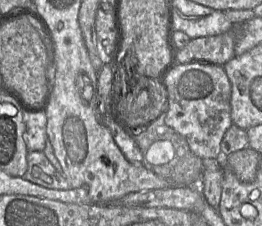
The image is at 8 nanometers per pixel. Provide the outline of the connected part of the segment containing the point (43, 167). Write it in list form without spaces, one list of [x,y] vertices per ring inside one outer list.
[[[29,151],[27,164],[26,174],[23,176],[27,181],[49,189],[72,189],[71,184],[58,173],[43,151]]]

